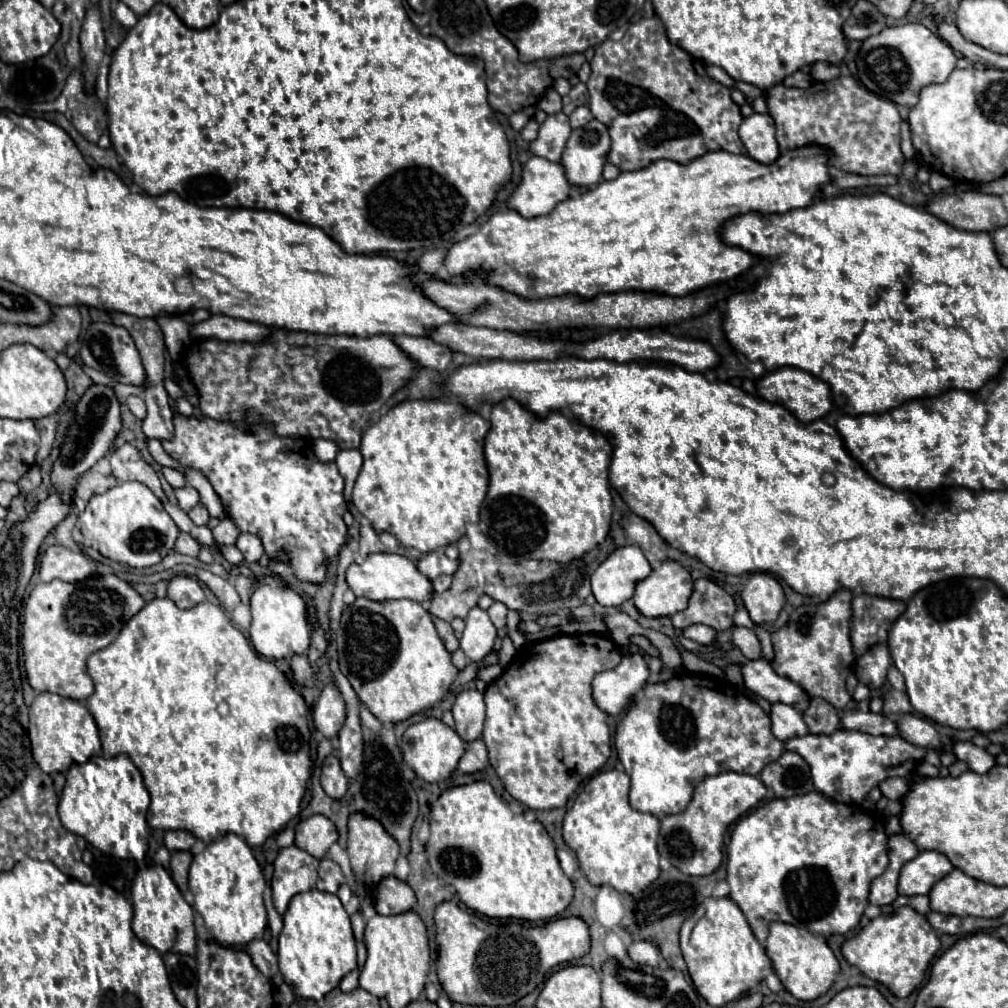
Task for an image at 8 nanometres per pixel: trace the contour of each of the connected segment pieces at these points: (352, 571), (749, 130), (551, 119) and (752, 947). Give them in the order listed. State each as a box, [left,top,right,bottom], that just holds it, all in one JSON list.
[[346,553,434,603],[738,113,780,163],[530,111,572,161],[680,897,772,1007]]

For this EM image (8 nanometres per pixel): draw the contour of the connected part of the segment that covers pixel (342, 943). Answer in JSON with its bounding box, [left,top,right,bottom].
[278,889,356,1001]

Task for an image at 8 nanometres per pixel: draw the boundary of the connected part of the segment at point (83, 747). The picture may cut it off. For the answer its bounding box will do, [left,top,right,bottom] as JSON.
[28,693,100,773]

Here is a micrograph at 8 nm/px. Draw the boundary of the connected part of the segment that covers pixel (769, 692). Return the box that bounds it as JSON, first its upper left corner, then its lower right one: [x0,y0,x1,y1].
[742,657,810,711]

